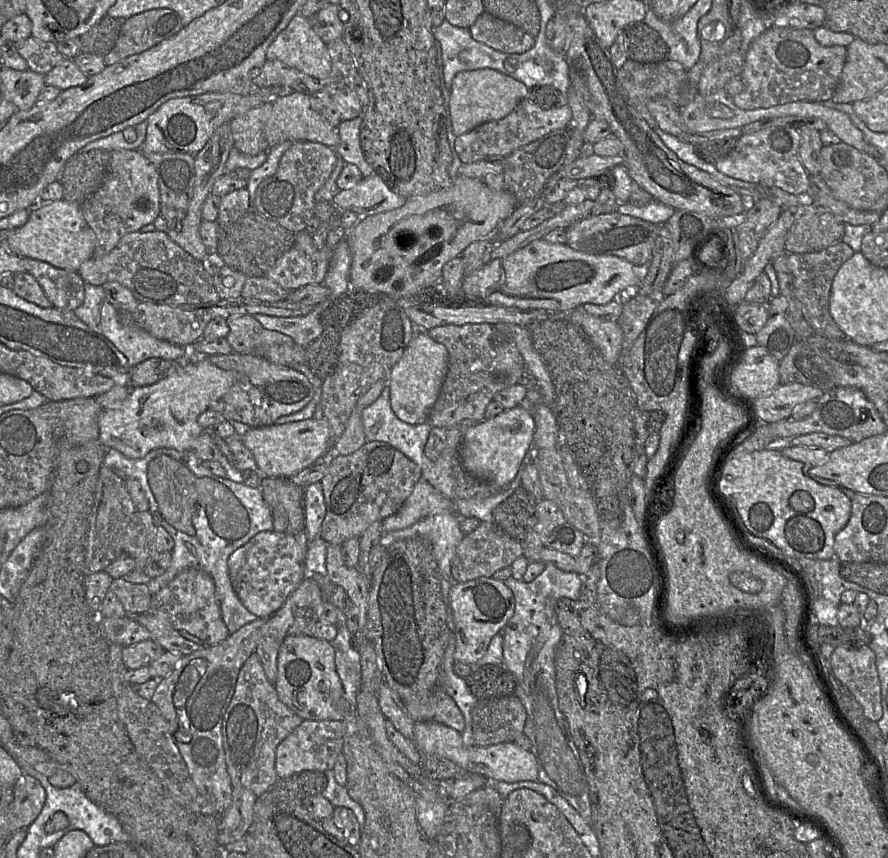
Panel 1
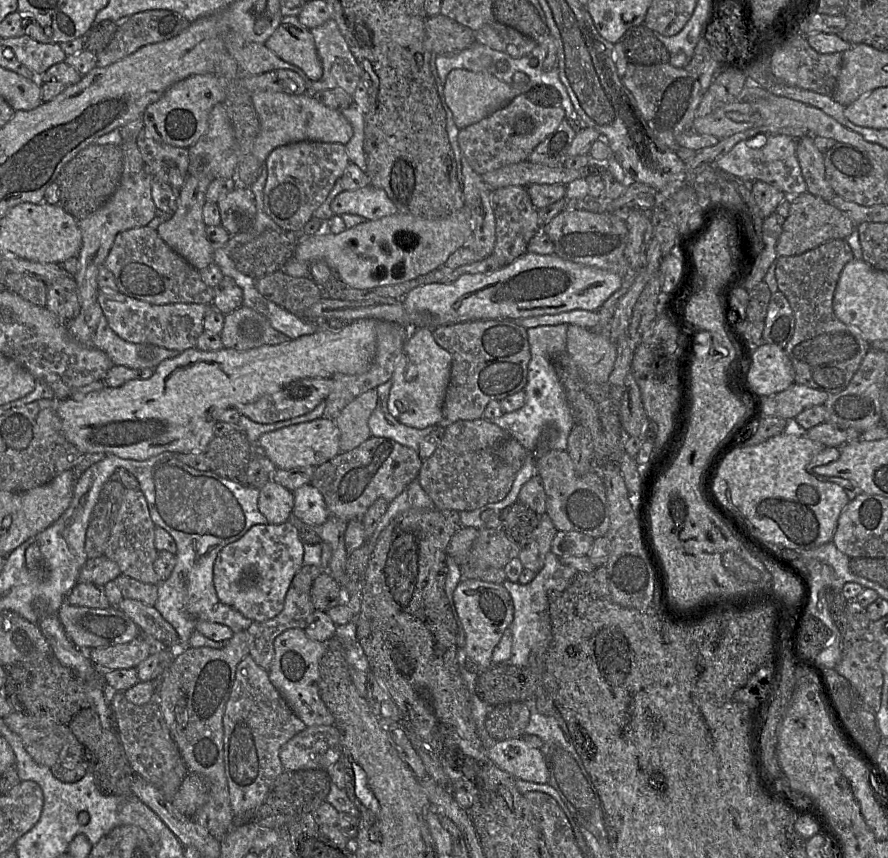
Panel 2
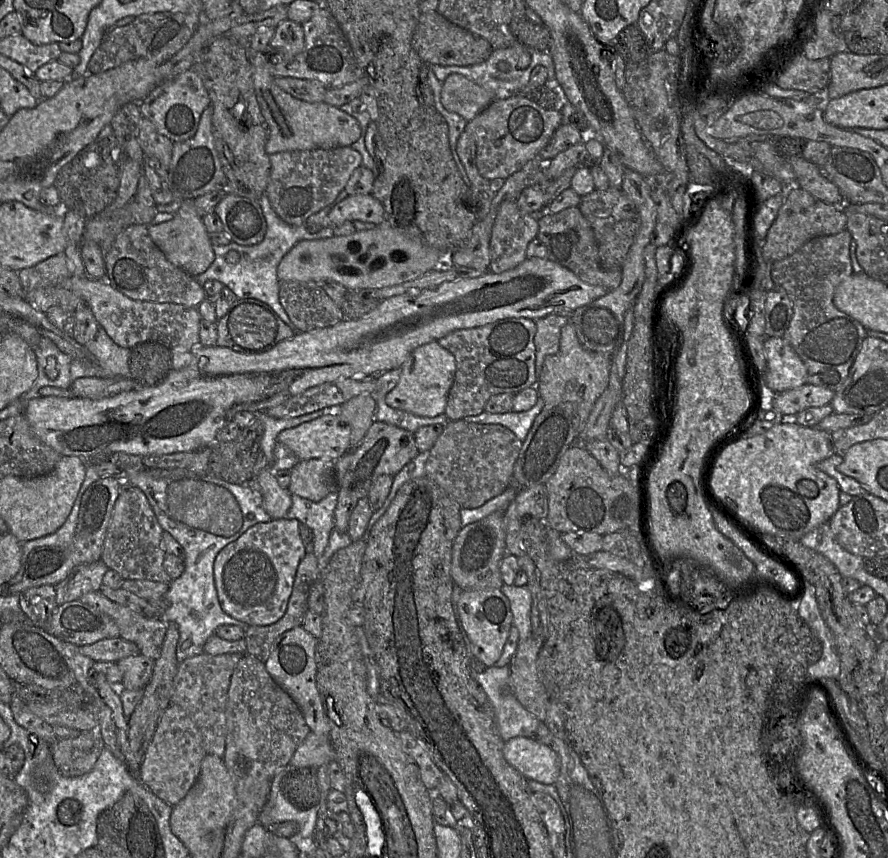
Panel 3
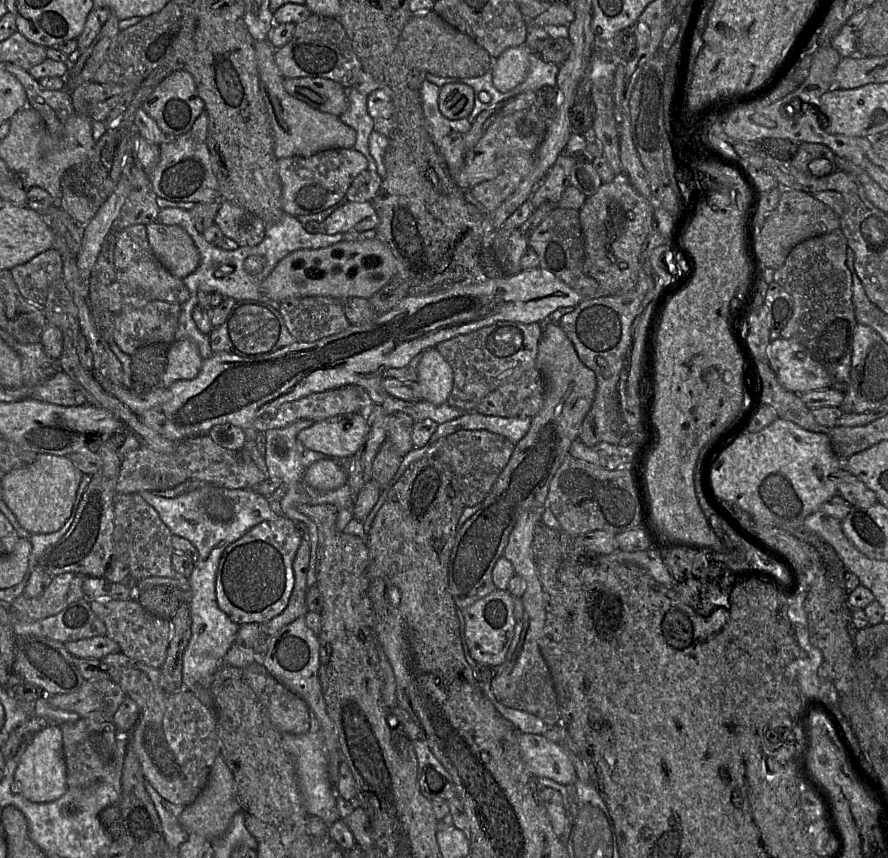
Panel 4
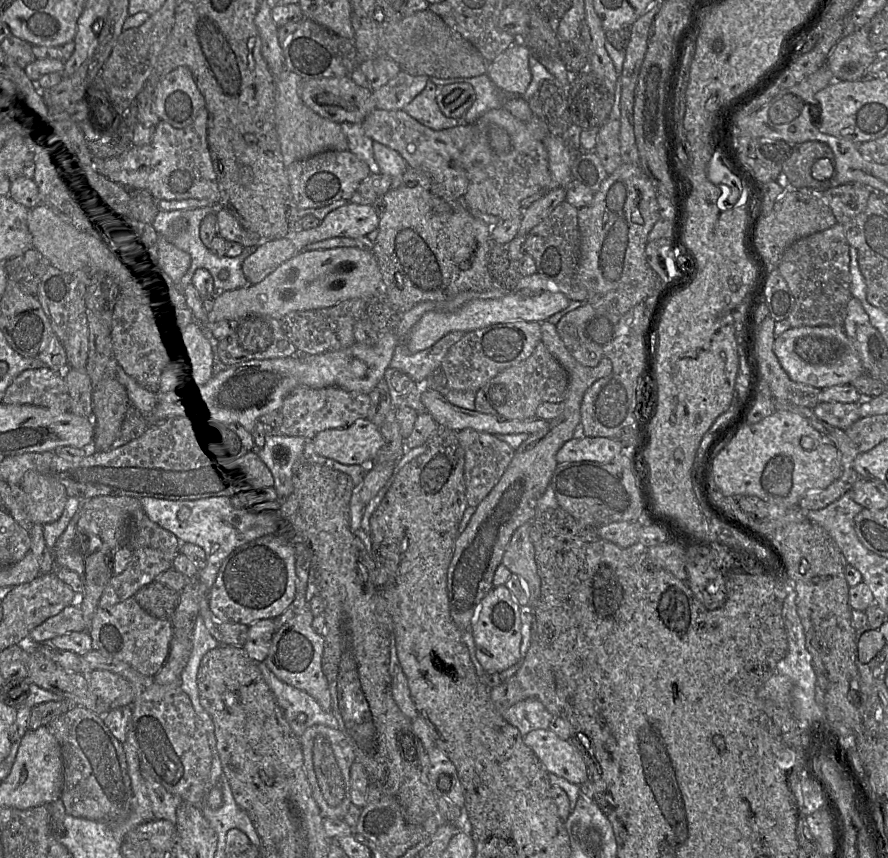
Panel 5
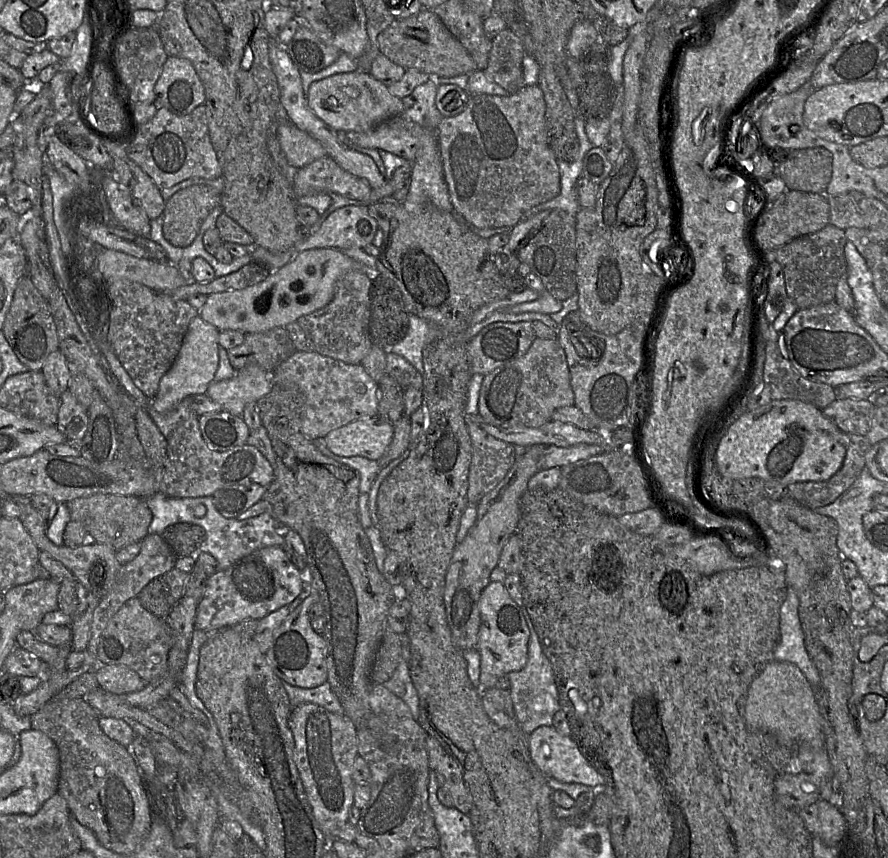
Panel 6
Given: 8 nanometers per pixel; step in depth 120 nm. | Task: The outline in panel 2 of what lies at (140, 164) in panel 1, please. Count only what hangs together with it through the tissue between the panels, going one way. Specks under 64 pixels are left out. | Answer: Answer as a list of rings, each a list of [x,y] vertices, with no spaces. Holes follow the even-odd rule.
[[[143,169],[131,176],[122,176],[122,180],[113,195],[94,213],[79,221],[82,235],[82,247],[77,256],[79,270],[73,276],[77,283],[82,310],[88,309],[97,301],[100,292],[97,277],[99,269],[113,246],[116,236],[126,230],[147,226],[156,216],[156,206],[151,195],[153,175]]]

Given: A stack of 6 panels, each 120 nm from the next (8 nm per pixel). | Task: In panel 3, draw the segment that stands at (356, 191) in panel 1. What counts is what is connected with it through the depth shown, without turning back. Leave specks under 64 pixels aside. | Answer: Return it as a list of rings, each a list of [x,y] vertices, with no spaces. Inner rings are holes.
[[[359,194],[348,195],[329,213],[330,226],[340,226],[356,220],[380,225],[386,221],[386,212],[372,194]]]

